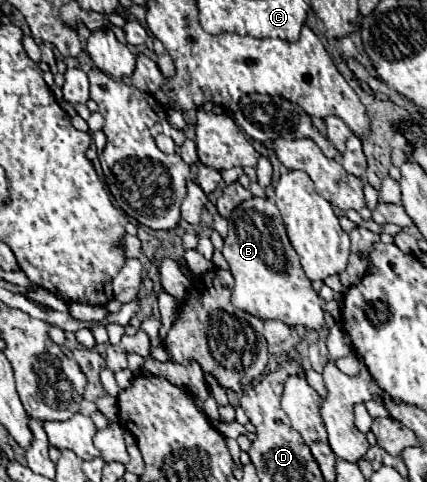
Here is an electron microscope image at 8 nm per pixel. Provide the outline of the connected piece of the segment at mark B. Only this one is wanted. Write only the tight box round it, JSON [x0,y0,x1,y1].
[223,198,323,328]

